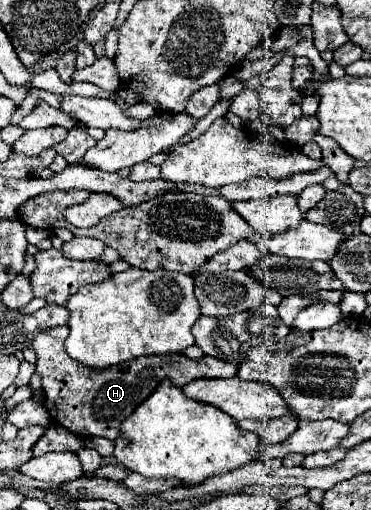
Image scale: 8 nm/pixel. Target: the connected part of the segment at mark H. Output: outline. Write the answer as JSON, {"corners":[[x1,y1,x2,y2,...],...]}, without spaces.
{"corners":[[55,326,51,330,39,332,31,348,37,354,37,372,43,378,43,406,47,408,51,420,75,436,101,436,115,440,119,436,121,422,159,386,163,378,169,378,175,386,185,386,199,378,233,378,237,376,237,364,221,362,213,356,203,356,197,360,185,354,157,354,141,356,129,364,117,364,105,370,85,368,65,352,65,338,69,334,67,326]]}

